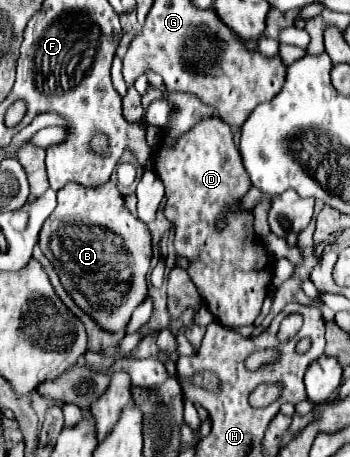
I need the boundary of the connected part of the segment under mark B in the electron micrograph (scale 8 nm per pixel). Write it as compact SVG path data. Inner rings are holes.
M107 181L105 187L97 189L81 187L79 183L69 183L59 189L57 207L43 223L39 245L59 275L65 291L103 331L117 333L125 329L131 313L149 297L147 271L151 267L151 233L147 225L125 207L123 195L113 181Z

